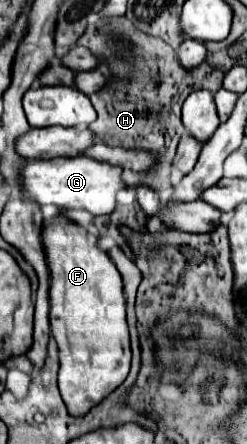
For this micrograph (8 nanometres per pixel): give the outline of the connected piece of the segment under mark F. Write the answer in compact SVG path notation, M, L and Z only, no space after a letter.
M64 217L52 219L42 231L42 243L50 267L50 325L52 337L60 353L58 387L66 407L72 415L84 415L90 407L98 405L110 391L114 391L130 371L130 339L124 311L122 277L110 257L96 247L96 237L84 227L68 223Z

